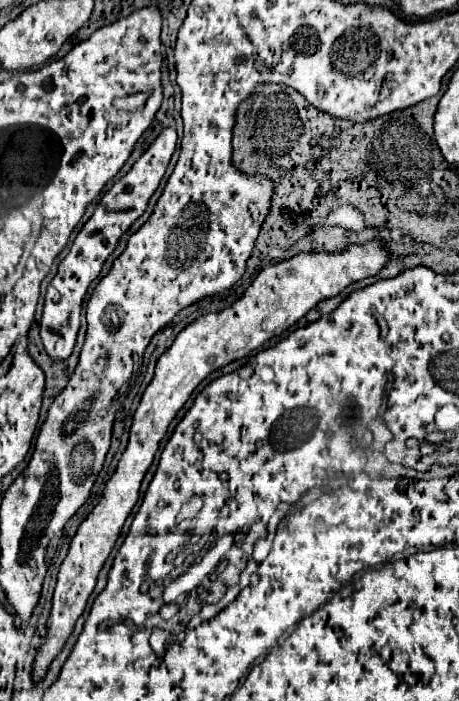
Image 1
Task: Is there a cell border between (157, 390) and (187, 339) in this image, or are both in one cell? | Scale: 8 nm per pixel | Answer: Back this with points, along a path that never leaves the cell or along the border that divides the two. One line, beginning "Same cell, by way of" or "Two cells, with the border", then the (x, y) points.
Same cell, by way of (161, 380)

